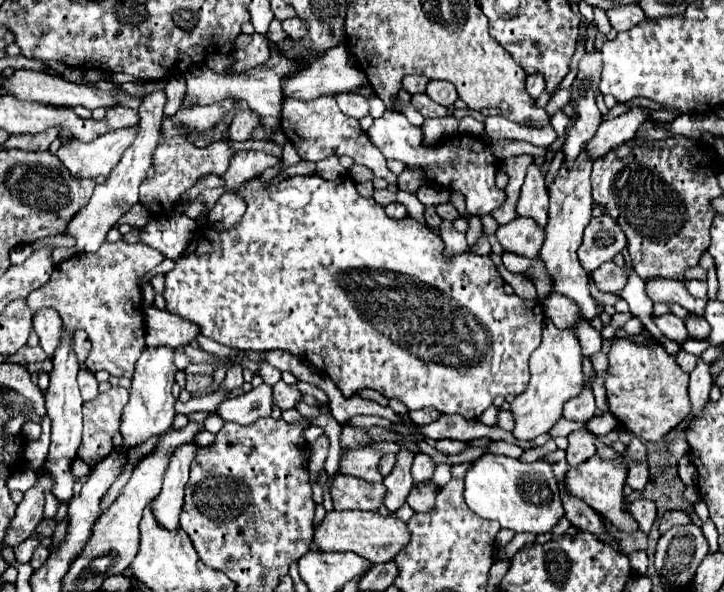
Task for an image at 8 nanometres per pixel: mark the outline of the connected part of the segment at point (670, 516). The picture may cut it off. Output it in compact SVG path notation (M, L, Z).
M668 510L660 518L660 534L666 534L674 526L682 526L682 524L690 524L690 522L692 522L692 518L684 510Z

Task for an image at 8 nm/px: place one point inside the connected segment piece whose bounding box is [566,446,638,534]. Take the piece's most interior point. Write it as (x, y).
(600, 483)

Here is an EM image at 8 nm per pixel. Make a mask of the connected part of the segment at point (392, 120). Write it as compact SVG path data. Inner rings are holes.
M386 110L382 118L374 120L374 124L368 130L368 136L380 148L384 158L400 160L406 166L418 166L424 170L424 174L430 182L436 182L448 190L462 192L466 196L468 212L474 216L490 214L506 200L504 190L498 190L494 184L498 160L492 156L490 148L478 138L454 136L442 144L424 148L422 146L422 140L424 140L422 128L412 126L400 112L394 112L394 110Z

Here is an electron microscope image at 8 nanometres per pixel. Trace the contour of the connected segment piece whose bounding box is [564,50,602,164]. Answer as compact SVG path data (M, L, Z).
M596 50L594 54L584 54L578 66L578 76L572 84L572 104L574 104L574 112L578 114L578 120L570 128L568 138L564 142L566 164L578 158L582 146L596 134L600 126L600 110L594 98L594 90L600 84L600 72L602 72L600 52Z

